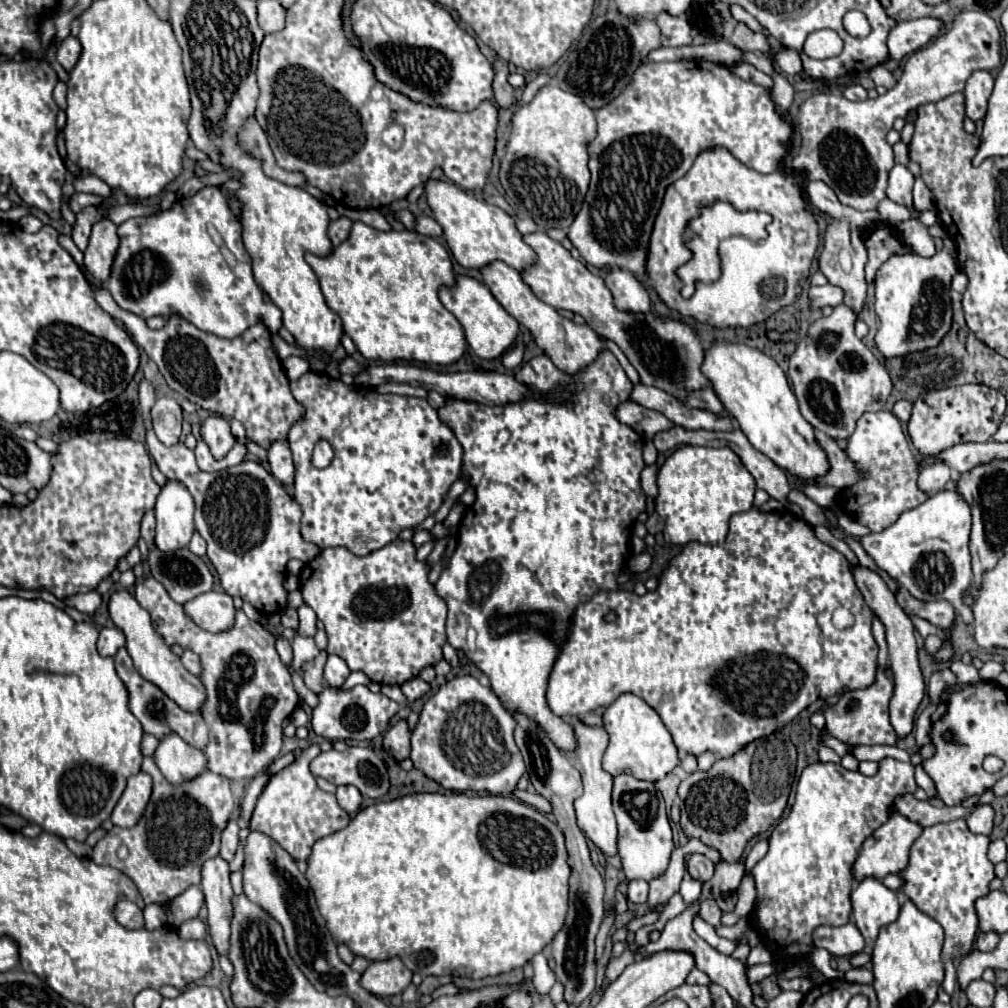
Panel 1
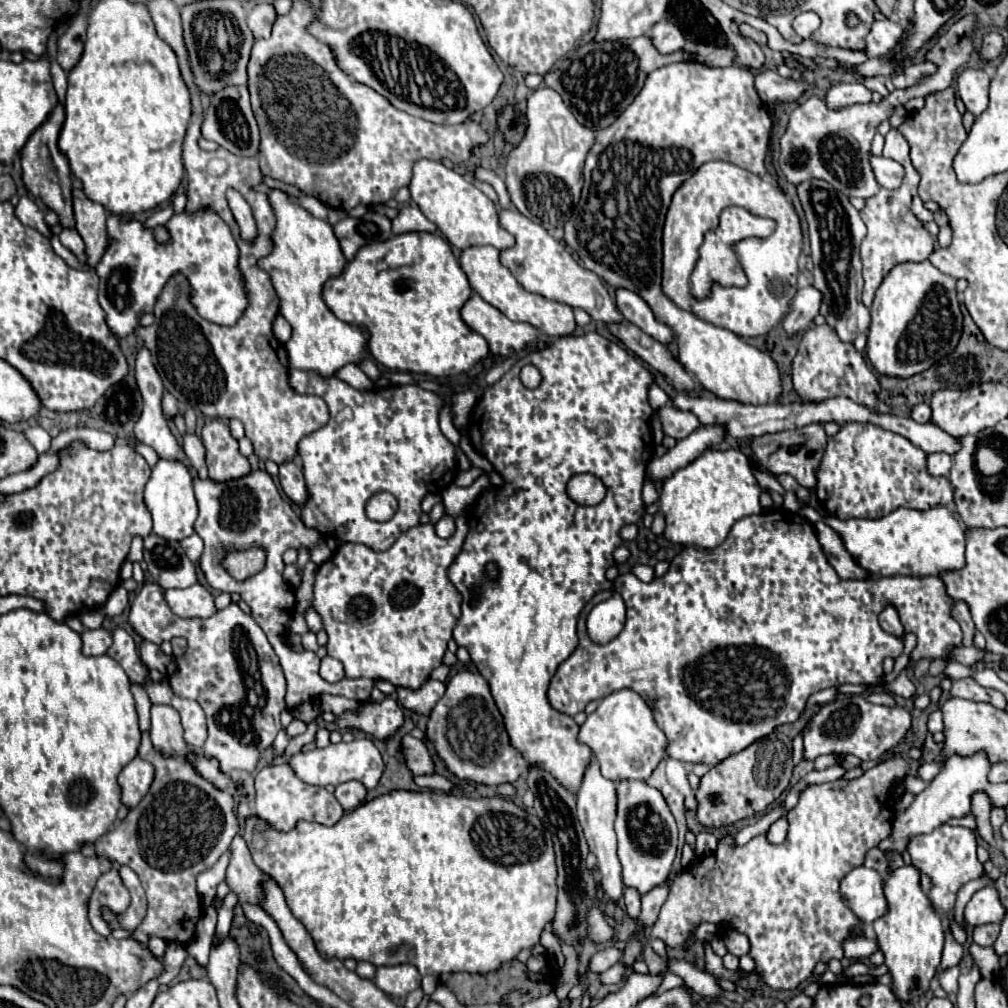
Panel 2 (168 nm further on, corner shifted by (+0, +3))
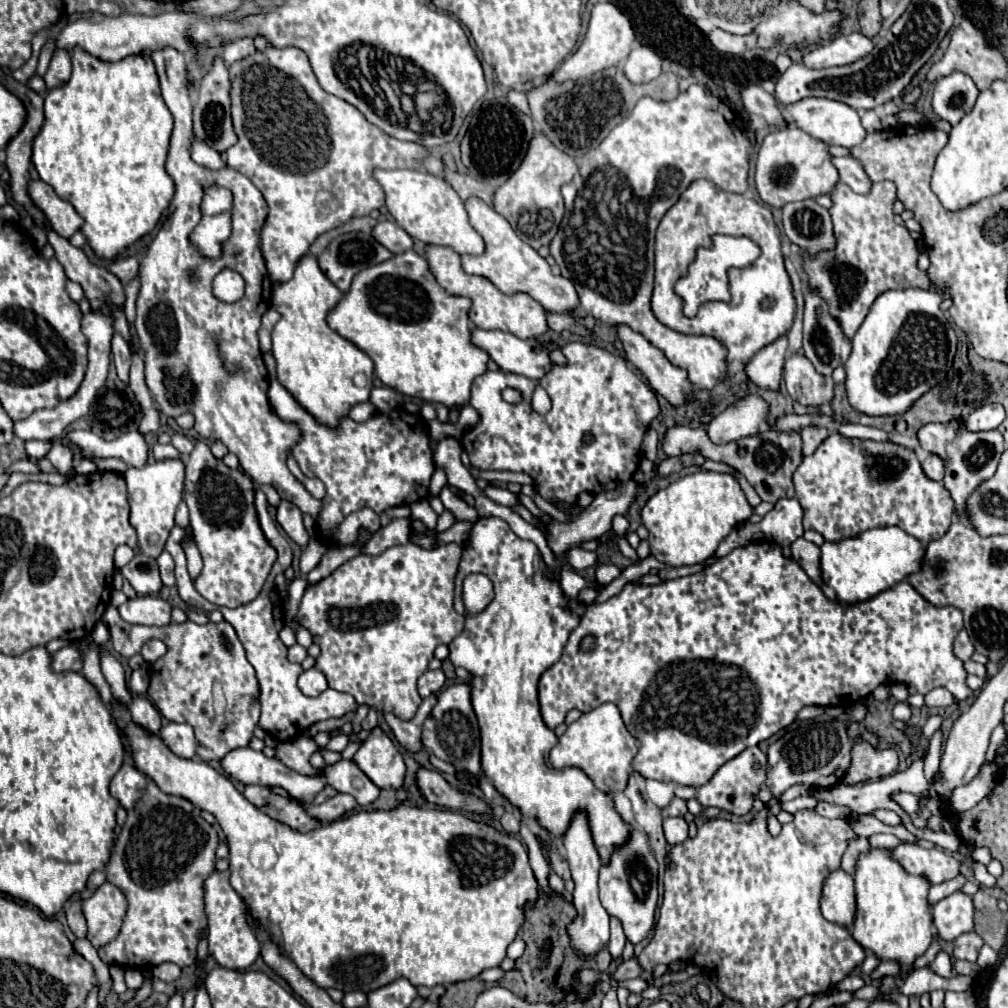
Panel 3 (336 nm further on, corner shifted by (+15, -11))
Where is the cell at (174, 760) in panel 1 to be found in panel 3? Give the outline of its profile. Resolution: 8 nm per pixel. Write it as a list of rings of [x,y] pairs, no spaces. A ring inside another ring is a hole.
[[[134,696],[132,702],[130,702],[130,714],[132,714],[132,720],[136,724],[140,724],[142,728],[146,728],[148,732],[152,734],[158,734],[160,732],[160,726],[162,726],[162,716],[160,712],[156,710],[156,706],[148,700],[148,696]]]

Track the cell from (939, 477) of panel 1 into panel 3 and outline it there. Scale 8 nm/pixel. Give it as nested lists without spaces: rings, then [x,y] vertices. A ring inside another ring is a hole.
[[[928,454],[928,456],[924,458],[924,462],[922,462],[922,468],[924,468],[926,476],[932,478],[932,480],[942,480],[944,478],[944,462],[942,462],[940,456],[936,456],[936,454]]]

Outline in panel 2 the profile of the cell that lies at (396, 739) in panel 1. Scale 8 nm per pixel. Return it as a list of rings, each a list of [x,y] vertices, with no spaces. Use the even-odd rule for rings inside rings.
[[[405,734],[401,738],[401,754],[405,758],[407,768],[417,776],[417,774],[431,774],[433,764],[429,758],[429,750],[423,740],[413,738],[411,734]]]

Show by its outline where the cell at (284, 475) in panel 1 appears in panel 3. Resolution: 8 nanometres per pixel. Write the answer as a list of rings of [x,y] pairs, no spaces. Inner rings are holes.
[[[282,500],[280,506],[278,506],[278,514],[276,514],[280,526],[284,528],[284,532],[298,544],[298,546],[306,546],[310,536],[304,528],[304,522],[302,522],[302,512],[292,504],[292,502],[286,502]]]

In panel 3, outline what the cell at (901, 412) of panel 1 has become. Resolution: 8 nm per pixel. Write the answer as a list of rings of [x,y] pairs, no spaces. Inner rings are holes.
[[[950,420],[944,424],[926,424],[918,432],[918,440],[924,450],[938,454],[944,460],[946,474],[944,474],[944,486],[952,494],[952,500],[956,502],[956,510],[966,510],[966,498],[978,488],[980,482],[990,478],[996,470],[996,464],[1000,460],[1000,454],[1004,452],[1004,440],[998,430],[990,432],[972,432],[964,428],[962,420]]]

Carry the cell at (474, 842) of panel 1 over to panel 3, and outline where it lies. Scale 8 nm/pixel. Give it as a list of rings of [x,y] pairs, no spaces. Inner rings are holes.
[[[116,698],[112,700],[110,704],[112,708],[112,718],[114,718],[114,724],[118,726],[120,734],[128,738],[128,746],[130,746],[130,758],[134,760],[134,766],[144,772],[150,780],[156,782],[156,786],[162,790],[162,792],[168,792],[172,796],[184,796],[186,800],[190,800],[192,804],[196,804],[198,808],[210,812],[216,816],[216,820],[220,822],[224,834],[226,834],[226,840],[228,840],[228,848],[230,848],[230,884],[232,888],[238,892],[238,896],[248,904],[250,908],[250,914],[252,918],[260,924],[260,928],[264,932],[268,932],[270,938],[274,938],[272,934],[272,926],[276,928],[276,932],[280,930],[280,946],[282,946],[282,954],[286,958],[290,958],[298,968],[300,972],[312,980],[316,986],[328,990],[328,988],[336,988],[336,990],[342,990],[344,994],[350,992],[350,986],[354,992],[362,992],[368,994],[376,988],[382,988],[384,984],[390,984],[398,978],[406,978],[410,980],[414,986],[428,986],[428,988],[434,988],[438,984],[456,984],[460,980],[470,980],[470,978],[476,978],[482,970],[486,968],[494,968],[494,966],[500,966],[500,962],[506,958],[506,948],[508,944],[516,938],[516,932],[518,928],[522,926],[524,922],[524,906],[528,902],[536,902],[536,896],[538,896],[538,882],[534,878],[534,872],[528,864],[528,852],[524,848],[524,844],[506,834],[506,832],[498,832],[494,830],[492,826],[484,824],[484,822],[474,822],[470,818],[466,818],[464,814],[460,812],[454,812],[454,810],[432,810],[432,808],[416,808],[416,806],[398,806],[394,810],[374,810],[374,812],[358,812],[358,814],[352,814],[352,816],[346,816],[346,818],[340,818],[336,822],[330,822],[330,824],[322,824],[320,828],[314,828],[310,832],[298,832],[298,830],[292,830],[288,828],[288,824],[280,824],[278,820],[272,820],[268,814],[260,812],[260,808],[256,808],[252,802],[248,802],[236,788],[234,784],[220,772],[216,772],[212,766],[208,766],[206,762],[202,760],[186,760],[186,758],[180,758],[176,756],[164,742],[160,736],[156,734],[150,734],[146,732],[142,726],[134,724],[130,712],[128,712],[128,706],[118,702]],[[256,842],[268,842],[274,846],[276,850],[276,862],[272,868],[268,870],[260,870],[260,868],[254,868],[248,858],[250,858],[250,848],[256,844]]]

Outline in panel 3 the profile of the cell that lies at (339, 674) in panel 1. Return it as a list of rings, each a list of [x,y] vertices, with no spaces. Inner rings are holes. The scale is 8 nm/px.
[[[310,668],[300,674],[298,688],[306,696],[318,696],[320,692],[324,692],[328,688],[328,682],[326,682],[326,676],[318,668]]]

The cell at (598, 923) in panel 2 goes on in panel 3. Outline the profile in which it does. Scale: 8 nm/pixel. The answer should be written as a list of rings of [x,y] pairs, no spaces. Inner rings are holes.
[[[551,872],[548,876],[548,882],[550,887],[561,894],[563,898],[566,898],[566,900],[569,900],[571,902],[572,900],[572,894],[569,893],[565,888],[565,882],[562,880],[557,874],[554,872]]]

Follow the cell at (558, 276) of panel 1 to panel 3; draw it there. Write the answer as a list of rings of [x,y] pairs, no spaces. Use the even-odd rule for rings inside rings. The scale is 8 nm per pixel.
[[[474,196],[464,200],[464,208],[470,216],[472,228],[484,238],[484,244],[486,244],[486,250],[480,256],[472,256],[472,254],[460,256],[464,272],[488,278],[504,294],[526,292],[550,312],[566,312],[578,304],[578,294],[576,294],[572,282],[562,276],[554,276],[548,262],[530,244],[522,242],[516,236],[516,232],[512,230],[512,226],[508,224],[508,220],[504,216],[500,216],[492,206],[488,206],[484,200],[474,198]]]

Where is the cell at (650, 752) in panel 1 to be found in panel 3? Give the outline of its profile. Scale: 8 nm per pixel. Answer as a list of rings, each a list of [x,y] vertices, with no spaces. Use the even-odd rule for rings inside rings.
[[[602,704],[592,712],[582,714],[568,730],[558,738],[558,744],[550,750],[550,762],[554,768],[580,768],[598,790],[616,794],[626,788],[630,762],[638,752],[636,738],[626,730],[620,712],[614,704]]]

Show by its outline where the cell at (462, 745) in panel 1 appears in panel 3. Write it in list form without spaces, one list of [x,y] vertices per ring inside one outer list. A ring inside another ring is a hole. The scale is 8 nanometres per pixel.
[[[452,684],[438,694],[438,702],[432,714],[424,722],[422,742],[428,752],[434,756],[458,766],[458,770],[468,770],[474,778],[482,778],[478,772],[480,766],[480,728],[476,714],[470,704],[470,684]]]

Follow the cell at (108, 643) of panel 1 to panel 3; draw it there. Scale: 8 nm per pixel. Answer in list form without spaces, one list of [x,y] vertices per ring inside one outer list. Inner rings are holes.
[[[64,646],[56,654],[52,654],[52,672],[80,672],[82,656],[76,648]]]

